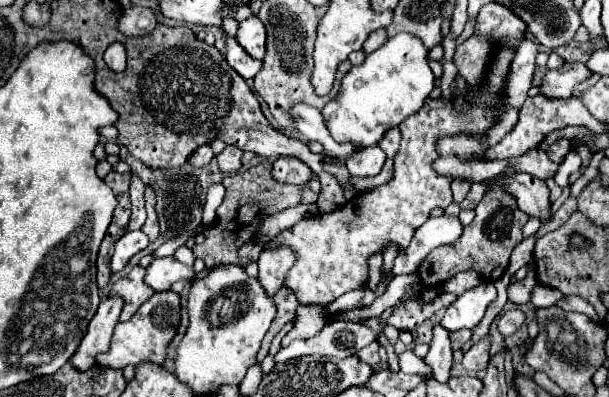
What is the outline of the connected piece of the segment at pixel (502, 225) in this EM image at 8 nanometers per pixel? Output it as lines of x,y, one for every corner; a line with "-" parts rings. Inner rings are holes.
492,183
488,185
488,191
484,193
484,199
476,207
476,217
474,221
464,227
464,233
456,243
444,245
434,249
426,261
420,267
420,279
424,285
438,285
452,275
466,271
466,269
476,269
484,281
496,281
502,277
502,273
508,267
510,253
512,249
522,241
522,227
530,217
518,209
516,199
504,189
502,183

